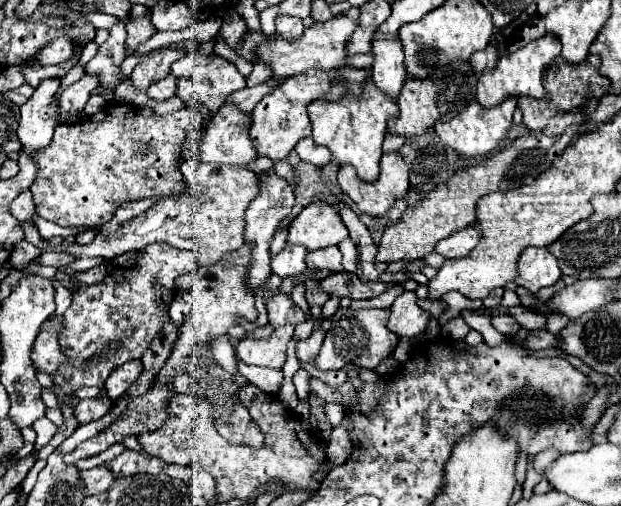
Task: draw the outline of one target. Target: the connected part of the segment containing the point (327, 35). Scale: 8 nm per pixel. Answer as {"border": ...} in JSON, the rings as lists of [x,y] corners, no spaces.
{"border":[[[349,16],[333,18],[329,22],[317,22],[311,28],[305,28],[303,36],[295,42],[287,42],[281,36],[275,36],[273,40],[263,40],[263,44],[257,48],[257,58],[263,58],[271,66],[273,76],[285,76],[285,78],[301,74],[309,68],[317,68],[317,70],[339,68],[349,58],[347,42],[351,40],[355,28],[357,28],[357,20]]]}

